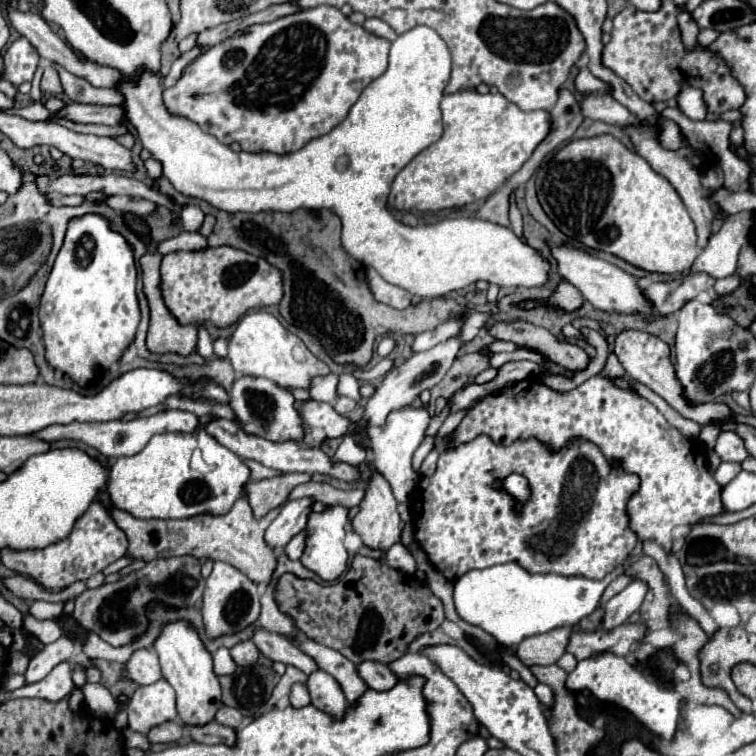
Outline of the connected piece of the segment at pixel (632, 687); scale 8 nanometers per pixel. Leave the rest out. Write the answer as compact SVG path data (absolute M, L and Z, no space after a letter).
M604 651L602 655L596 655L594 659L582 659L582 661L578 661L576 669L572 673L568 673L566 687L572 691L588 689L596 699L620 705L626 711L630 711L642 725L646 725L658 737L662 737L666 741L670 741L674 737L674 731L678 727L678 715L680 715L678 695L670 693L668 689L660 687L658 683L646 681L644 675L640 675L640 671L632 663L626 661L626 657L610 655L608 651Z

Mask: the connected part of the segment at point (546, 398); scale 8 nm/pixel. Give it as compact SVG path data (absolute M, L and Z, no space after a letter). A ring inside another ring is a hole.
M594 375L588 381L584 381L580 387L566 391L566 393L548 387L538 379L532 379L530 383L526 379L510 387L504 387L498 393L486 395L480 403L476 403L476 407L468 409L460 425L454 429L450 441L446 443L446 449L456 447L460 443L468 443L470 439L476 439L478 435L488 435L490 439L494 439L494 443L514 443L518 439L534 437L542 441L550 451L560 451L562 447L568 447L574 439L586 439L604 453L606 461L612 467L638 475L640 487L628 499L630 529L638 535L638 541L642 543L642 551L650 555L658 563L660 571L666 575L670 593L682 605L682 609L700 623L706 635L712 635L718 629L718 625L714 623L710 613L704 609L704 605L698 599L690 597L684 585L684 573L680 569L680 563L676 557L672 557L670 549L672 549L672 529L676 525L694 525L708 517L726 513L722 511L722 499L718 499L718 491L722 491L722 487L714 481L714 477L708 471L706 451L702 449L702 445L696 439L684 437L676 427L672 427L666 421L666 417L650 401L646 401L640 395L634 395L632 391L622 391L622 387L614 387L614 379L604 377L604 375Z

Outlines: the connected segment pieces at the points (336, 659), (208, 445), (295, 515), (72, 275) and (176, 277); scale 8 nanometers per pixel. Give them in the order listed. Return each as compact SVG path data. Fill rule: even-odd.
M294 639L294 641L304 653L308 653L318 663L318 667L322 671L330 673L340 683L348 703L358 703L358 695L362 695L362 691L366 691L366 683L362 683L362 679L358 679L358 671L354 671L356 665L350 663L350 659L346 659L338 651L324 647L310 639Z
M196 429L194 433L162 433L154 435L148 445L132 455L132 457L118 457L114 465L110 467L110 479L106 485L106 491L110 495L110 503L116 509L128 511L134 517L140 519L186 519L200 513L212 513L222 515L230 511L234 501L244 495L244 487L250 479L250 469L244 465L244 461L234 455L230 449L220 445L214 437L210 437L204 429ZM194 449L202 451L202 457L206 457L206 463L214 463L214 469L208 473L198 473L190 467L190 457Z
M296 499L296 501L288 501L280 509L278 517L266 529L266 543L274 551L282 551L294 535L304 531L310 505L312 505L312 499Z
M84 215L72 219L66 231L64 245L50 271L42 301L40 301L42 339L46 345L46 361L66 373L80 387L88 385L102 367L110 367L120 361L130 347L140 323L140 309L136 299L136 265L132 247L126 239L108 227L108 221L98 215Z
M206 247L200 251L174 251L162 257L160 291L164 303L182 325L212 323L226 329L250 309L276 305L282 299L282 275L266 259L234 247Z

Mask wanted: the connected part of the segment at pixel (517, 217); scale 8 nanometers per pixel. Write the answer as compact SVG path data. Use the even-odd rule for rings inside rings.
M510 195L510 225L512 225L512 231L522 239L522 241L526 241L526 237L524 237L524 227L522 227L522 213L520 213L520 209L516 207L516 201L514 201L514 195Z

